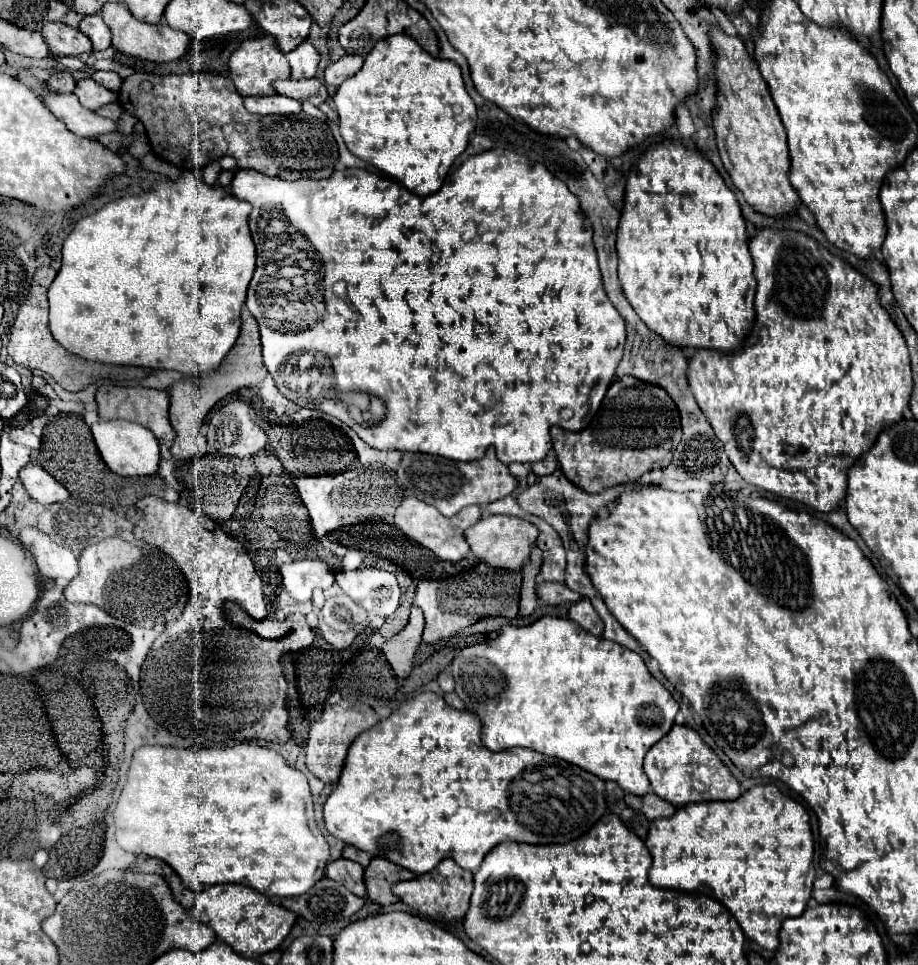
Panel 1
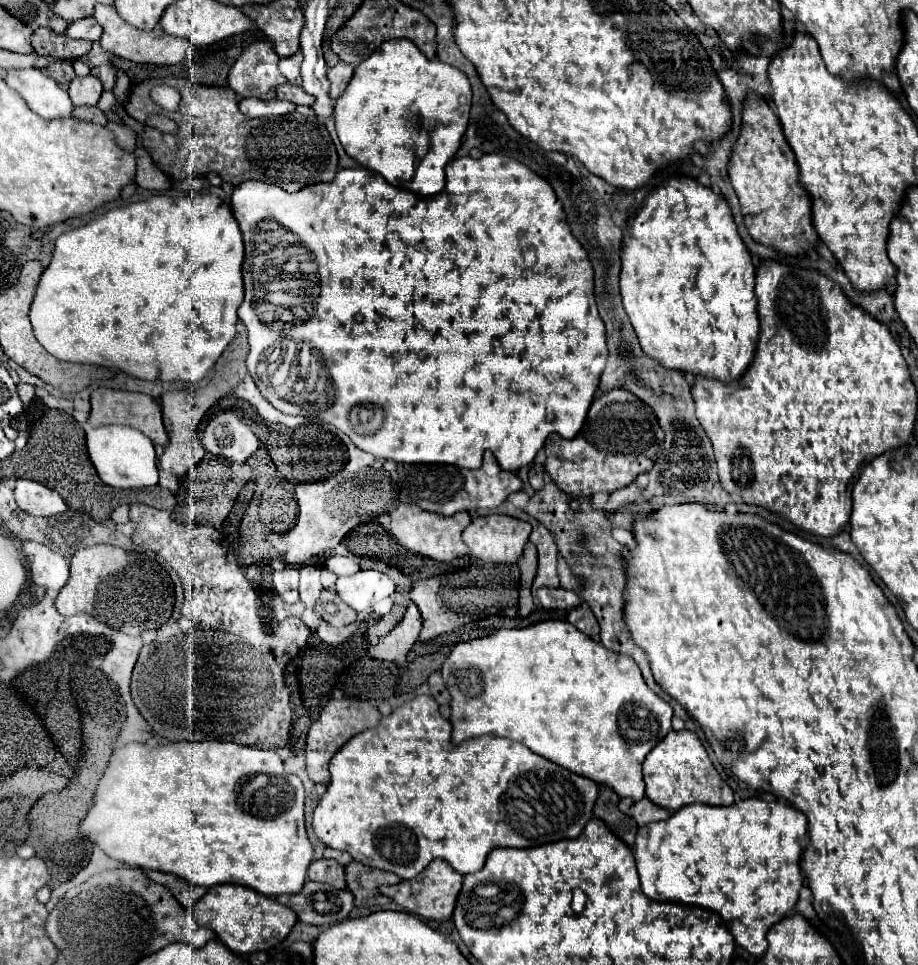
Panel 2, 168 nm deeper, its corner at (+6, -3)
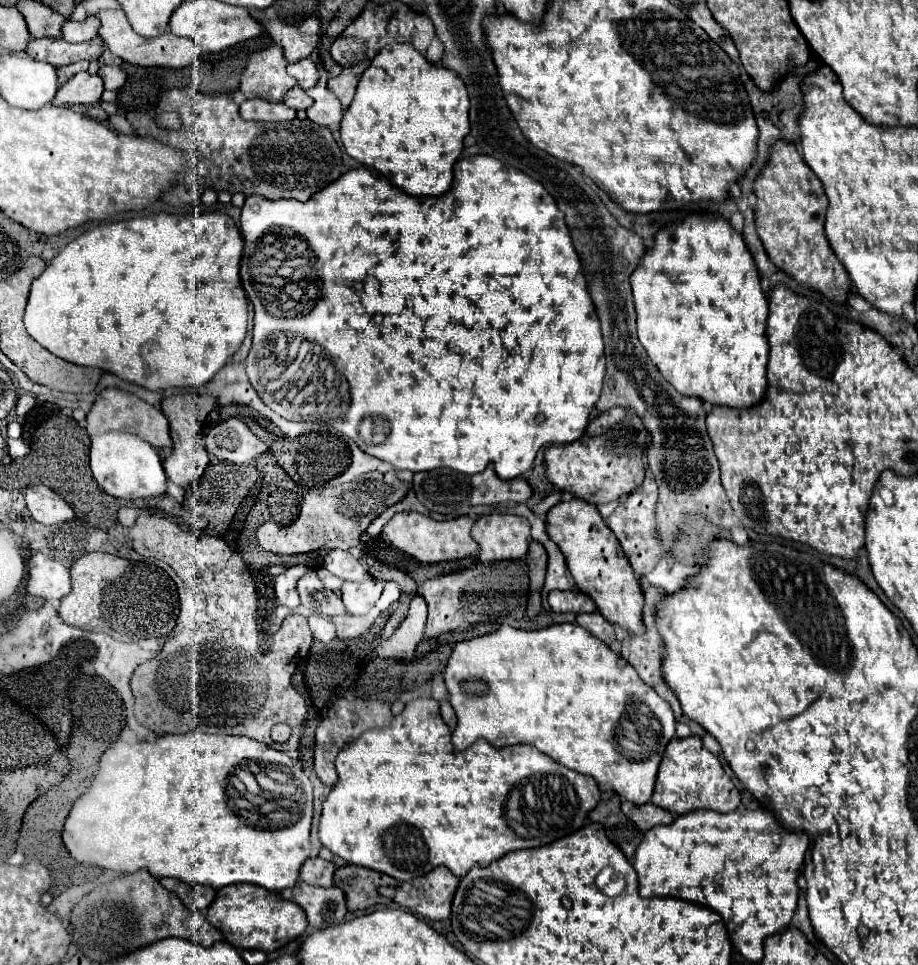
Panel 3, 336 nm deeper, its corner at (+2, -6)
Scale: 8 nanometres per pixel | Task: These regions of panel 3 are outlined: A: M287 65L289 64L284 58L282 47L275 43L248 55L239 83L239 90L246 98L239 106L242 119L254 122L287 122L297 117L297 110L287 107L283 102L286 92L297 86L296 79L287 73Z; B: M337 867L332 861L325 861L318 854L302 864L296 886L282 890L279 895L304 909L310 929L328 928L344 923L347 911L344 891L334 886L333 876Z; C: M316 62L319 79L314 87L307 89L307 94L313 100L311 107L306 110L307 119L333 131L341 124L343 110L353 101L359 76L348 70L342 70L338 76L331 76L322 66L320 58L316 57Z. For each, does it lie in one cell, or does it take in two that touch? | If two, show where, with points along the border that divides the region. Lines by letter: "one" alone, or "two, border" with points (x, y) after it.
A: two, border (246, 100), (258, 97), (270, 102), (282, 102)
B: two, border (299, 880), (324, 887), (333, 886)
C: two, border (331, 76), (327, 80), (327, 88), (335, 95), (343, 109)

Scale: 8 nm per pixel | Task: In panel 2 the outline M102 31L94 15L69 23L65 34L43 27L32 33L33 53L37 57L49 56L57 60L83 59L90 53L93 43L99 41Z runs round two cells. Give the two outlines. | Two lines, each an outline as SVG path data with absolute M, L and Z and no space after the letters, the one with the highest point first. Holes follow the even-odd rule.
M87 16L86 18L79 18L75 22L69 23L66 28L65 36L72 39L86 39L91 40L92 43L99 41L102 36L103 28L96 20L96 17Z
M45 27L33 31L31 44L33 53L37 57L49 56L57 60L69 61L83 59L90 53L93 45L91 40L72 39Z

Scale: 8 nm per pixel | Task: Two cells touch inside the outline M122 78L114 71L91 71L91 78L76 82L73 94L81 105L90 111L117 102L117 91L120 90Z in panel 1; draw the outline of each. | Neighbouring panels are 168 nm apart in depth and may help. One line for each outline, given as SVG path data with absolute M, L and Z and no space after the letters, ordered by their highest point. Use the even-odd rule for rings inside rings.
M93 70L91 71L91 78L94 79L96 83L112 92L117 92L120 90L123 81L120 75L116 72L114 73L114 71Z
M84 78L76 82L73 94L78 97L81 105L90 111L96 111L117 102L117 92L105 89L92 78Z

